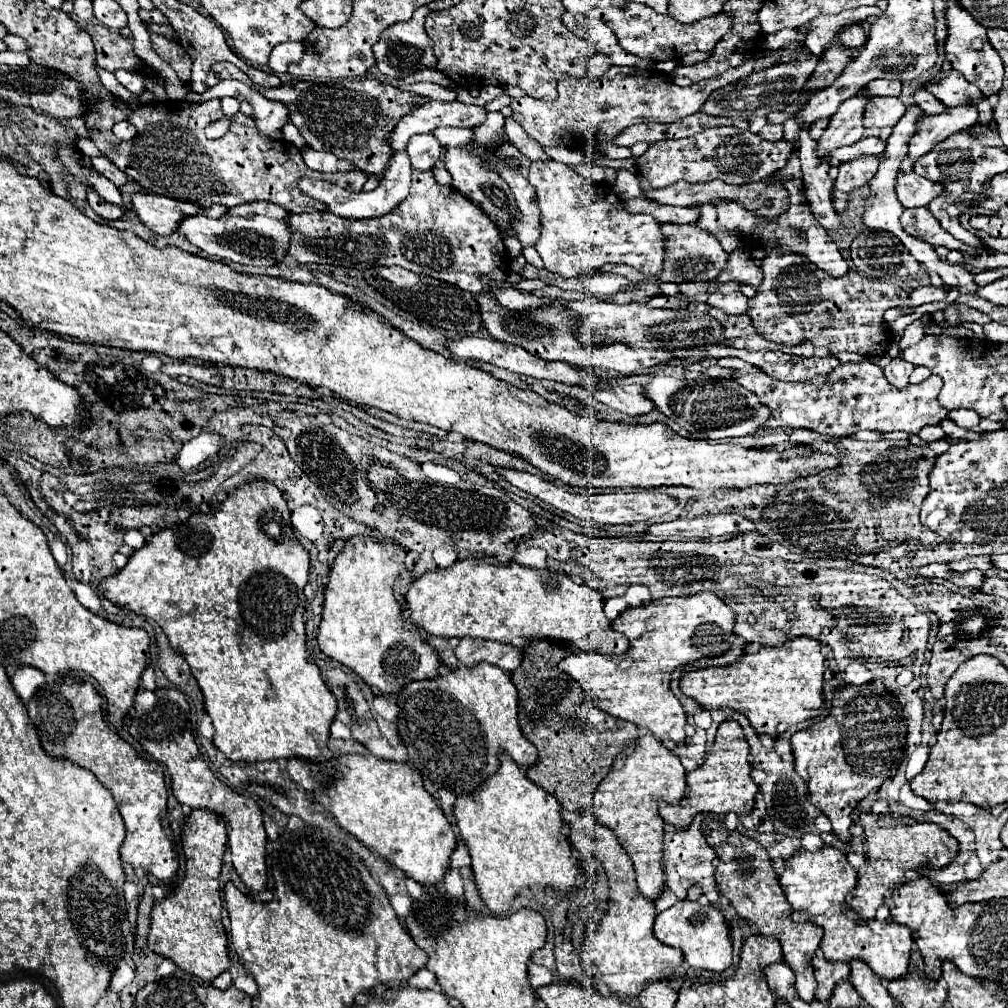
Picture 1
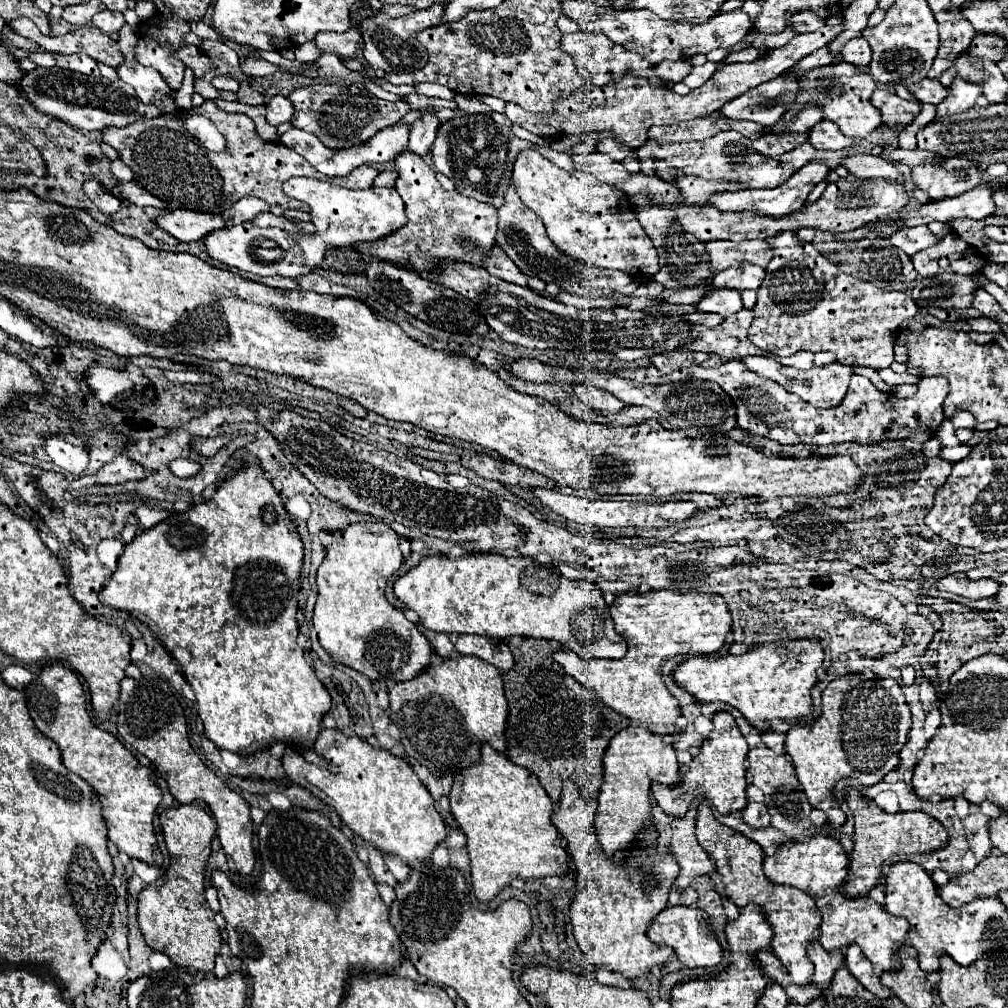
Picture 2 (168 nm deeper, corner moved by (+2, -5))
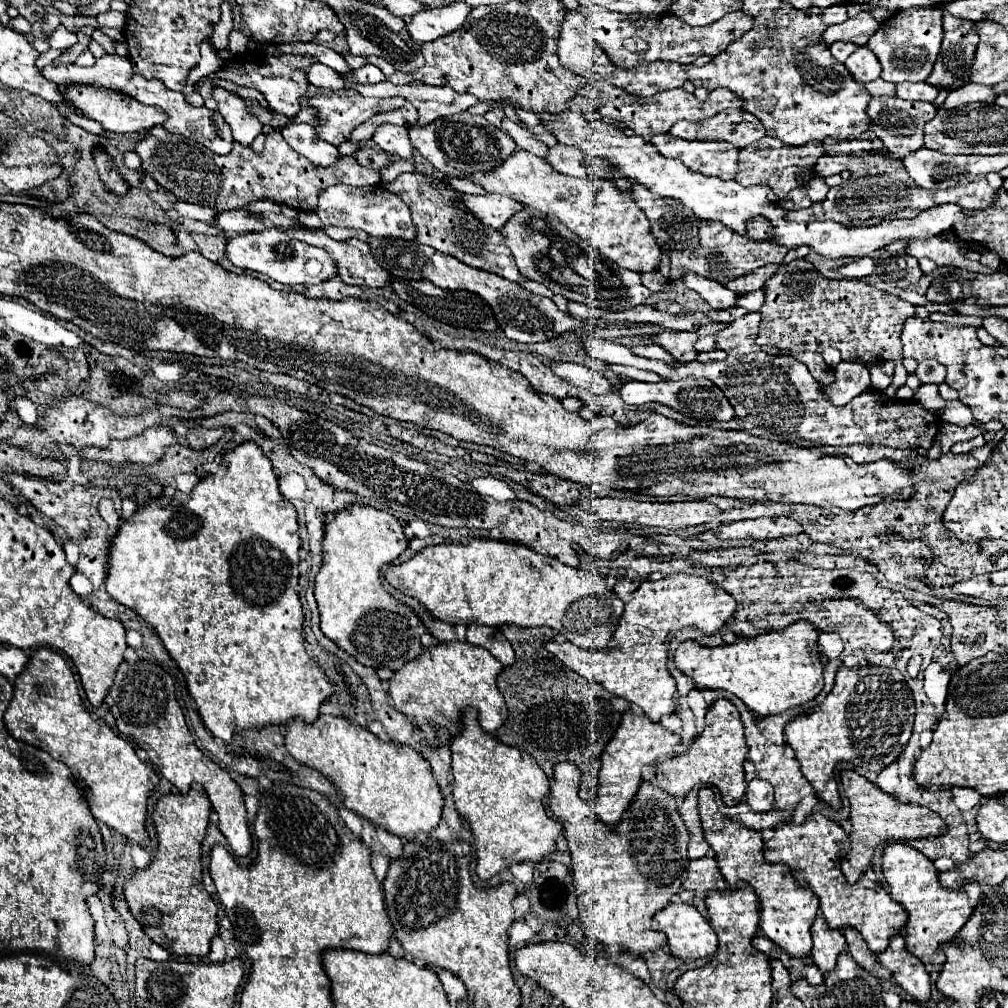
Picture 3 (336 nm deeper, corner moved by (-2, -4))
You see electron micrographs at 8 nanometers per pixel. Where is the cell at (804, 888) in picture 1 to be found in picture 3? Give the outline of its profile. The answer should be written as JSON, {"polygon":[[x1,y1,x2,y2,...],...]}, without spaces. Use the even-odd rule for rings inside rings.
{"polygon":[[811,813,803,823,787,821,775,829,775,835,765,841,765,861,767,863,787,863,797,881,803,887,811,887,811,891,819,897,825,921,833,929,853,927,865,939,867,947,873,953,881,953,887,947,891,935,901,933,907,923,907,911,903,905,893,901,889,893,881,885,870,881,865,876,861,877,854,885,849,885,845,875,841,873,841,851,839,843,845,843,847,833,841,825,831,821,821,813],[837,843,837,845,835,845],[837,847,837,849,835,849],[879,891,879,892,876,892]]}

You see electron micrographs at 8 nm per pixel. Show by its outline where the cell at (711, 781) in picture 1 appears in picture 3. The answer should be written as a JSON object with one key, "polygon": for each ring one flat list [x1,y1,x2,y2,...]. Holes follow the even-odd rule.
{"polygon":[[719,697,707,709,705,729,693,741,693,745,685,753,661,761,655,767,655,773,657,773,659,787,671,793,673,797,685,797,697,783,711,783,719,787,719,791,723,791,721,795,725,805,735,805,741,801,747,789,747,781,743,773,745,759,747,759,747,745,743,737,743,723,741,723,739,711,731,701]]}

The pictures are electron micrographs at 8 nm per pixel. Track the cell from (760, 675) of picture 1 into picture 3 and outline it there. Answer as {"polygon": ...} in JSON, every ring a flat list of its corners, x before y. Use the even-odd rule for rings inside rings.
{"polygon":[[795,621,781,631,769,631,769,633,761,633,757,637,739,639,737,643,731,643,731,645,703,647,697,641,683,641,675,649,673,659,675,659,675,665,687,677,691,677,697,685,701,685,705,689,731,691,751,711,765,717,765,715,783,713,789,707,803,705,803,703,815,699,819,695,819,691,823,689,823,663,821,663,821,657,819,657,819,651,817,651,817,637,819,637,819,633,809,621]]}

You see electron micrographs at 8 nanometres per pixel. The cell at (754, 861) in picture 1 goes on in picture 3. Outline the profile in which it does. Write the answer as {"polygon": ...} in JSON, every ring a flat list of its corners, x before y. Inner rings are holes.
{"polygon":[[709,787,699,789,699,815,701,815,705,839,717,855,717,863,719,863,719,869,721,869,725,881,731,887,735,887,737,879,743,879,757,893,759,905,761,905,759,927,763,929,763,933,789,955,807,957,811,951,809,929,811,929,811,925,817,917,817,909,819,909,819,899,815,897,815,893,811,889,799,887,797,879,793,877,793,871,787,865,769,865,763,859,761,835,757,831,747,829,745,825,729,819,727,815,723,815,715,805,715,797]]}

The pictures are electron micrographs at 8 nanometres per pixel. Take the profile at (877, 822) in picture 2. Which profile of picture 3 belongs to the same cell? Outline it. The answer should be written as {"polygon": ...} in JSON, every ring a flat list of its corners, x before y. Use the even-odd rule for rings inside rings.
{"polygon":[[843,769,841,771,841,785,845,789,845,795,851,803,851,813,849,813,849,821,853,825,849,839,851,839,851,851,845,855,845,859,841,861,841,871,847,877,849,883,855,883,865,867,871,865,873,859,873,851,877,845,883,845,885,841,903,841,903,839,923,839,923,837,933,837,939,833,945,833,945,821,941,817,937,817,937,813,933,813,927,807,921,805,907,805,901,803,897,797,887,795,885,791,881,791,877,785,873,785,869,779,865,779,863,775,855,773,853,769]]}

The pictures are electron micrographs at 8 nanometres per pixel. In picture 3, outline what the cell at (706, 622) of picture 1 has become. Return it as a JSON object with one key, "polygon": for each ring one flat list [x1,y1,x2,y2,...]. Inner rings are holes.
{"polygon":[[669,575,663,577,659,581,649,581,649,579,617,579,615,583,615,593,619,595,619,599,625,603,625,611,617,623,617,629,611,637,611,649,609,651,591,651,591,649,581,649,577,645,573,645,571,641,547,641,543,647,553,653,565,667,569,667,571,671,593,679,597,683,601,683,607,691,611,691,617,697,627,699,629,703,635,703,643,709,643,713,653,719,659,721,663,715,669,715,675,711,675,703,673,703,673,695,675,695,675,683,673,677,667,669,667,649,669,649,669,641,673,639,673,635,683,629,683,627,691,627,695,625,699,631,713,635,717,629,721,629,725,625,725,621,735,613,735,599,719,585,713,585,709,579,699,577,699,575]]}

